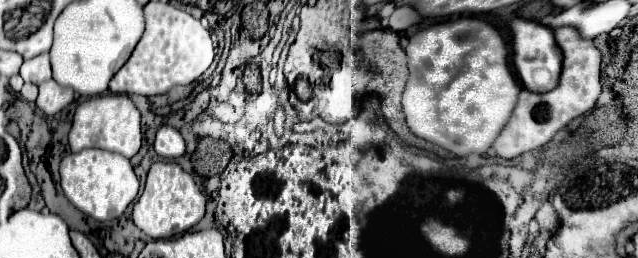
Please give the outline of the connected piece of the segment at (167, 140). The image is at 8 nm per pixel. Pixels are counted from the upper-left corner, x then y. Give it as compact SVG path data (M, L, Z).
M162 126L156 132L154 150L156 150L156 154L160 154L164 158L180 158L186 152L186 144L184 144L182 134L176 128Z

